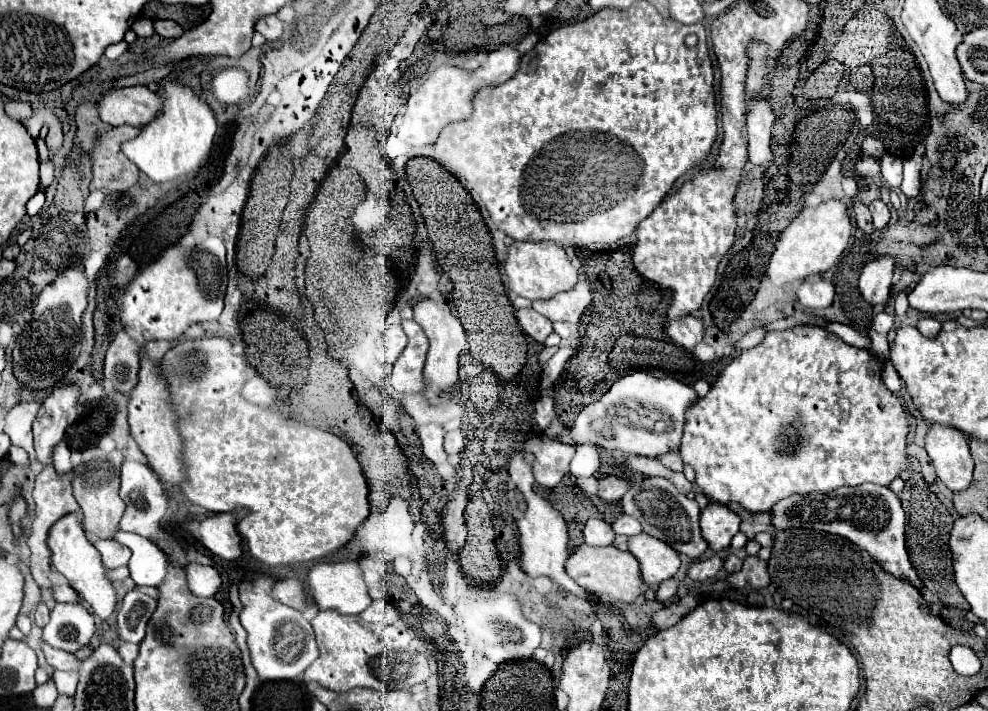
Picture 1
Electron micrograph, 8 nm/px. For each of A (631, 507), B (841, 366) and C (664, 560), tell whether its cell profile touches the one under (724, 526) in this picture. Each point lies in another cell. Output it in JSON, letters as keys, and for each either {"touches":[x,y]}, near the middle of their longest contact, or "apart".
{"A":{"touches":[700,530]},"B":{"touches":[717,502]},"C":"apart"}

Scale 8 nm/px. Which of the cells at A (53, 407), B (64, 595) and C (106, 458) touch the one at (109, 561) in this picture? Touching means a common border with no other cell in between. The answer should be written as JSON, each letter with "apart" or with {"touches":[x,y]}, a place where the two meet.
{"A":"apart","B":"apart","C":{"touches":[103,539]}}

